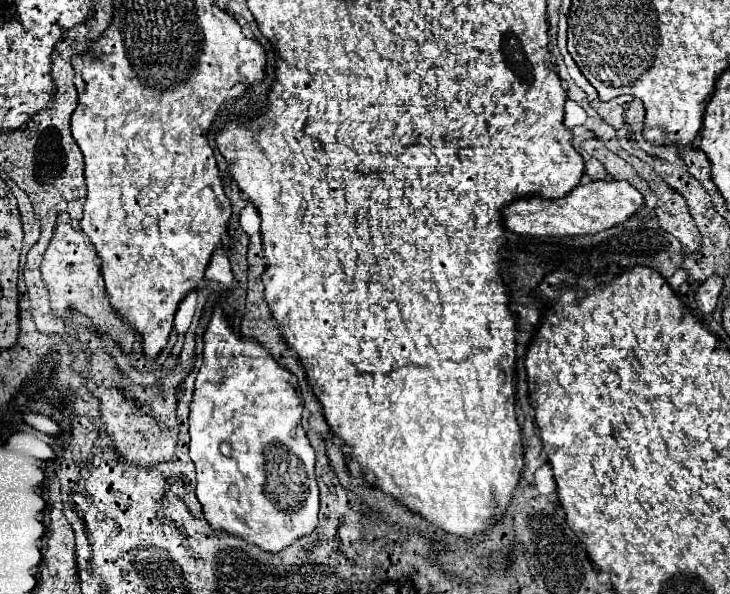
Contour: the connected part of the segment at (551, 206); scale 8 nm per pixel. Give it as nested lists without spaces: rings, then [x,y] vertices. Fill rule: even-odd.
[[[596,180],[588,184],[578,184],[572,192],[556,200],[548,200],[542,196],[514,200],[502,208],[502,218],[504,218],[504,228],[508,228],[514,234],[580,236],[580,234],[596,234],[612,228],[614,224],[622,224],[640,208],[642,208],[642,194],[628,182]]]

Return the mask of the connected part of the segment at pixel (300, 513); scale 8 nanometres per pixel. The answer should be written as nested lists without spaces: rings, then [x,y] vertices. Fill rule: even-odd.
[[[214,308],[212,318],[206,326],[204,332],[204,362],[198,370],[196,384],[194,384],[194,398],[190,404],[190,458],[196,464],[196,496],[204,508],[204,516],[214,530],[226,530],[228,534],[240,536],[250,544],[256,544],[258,548],[266,552],[280,552],[298,538],[310,534],[314,526],[318,526],[318,508],[320,508],[320,498],[318,498],[318,486],[314,478],[314,448],[308,442],[306,432],[300,426],[300,416],[302,416],[302,398],[298,394],[298,380],[296,376],[286,370],[284,366],[278,366],[274,358],[270,358],[270,352],[260,344],[260,342],[248,342],[248,338],[242,338],[236,334],[226,318],[222,308]]]

